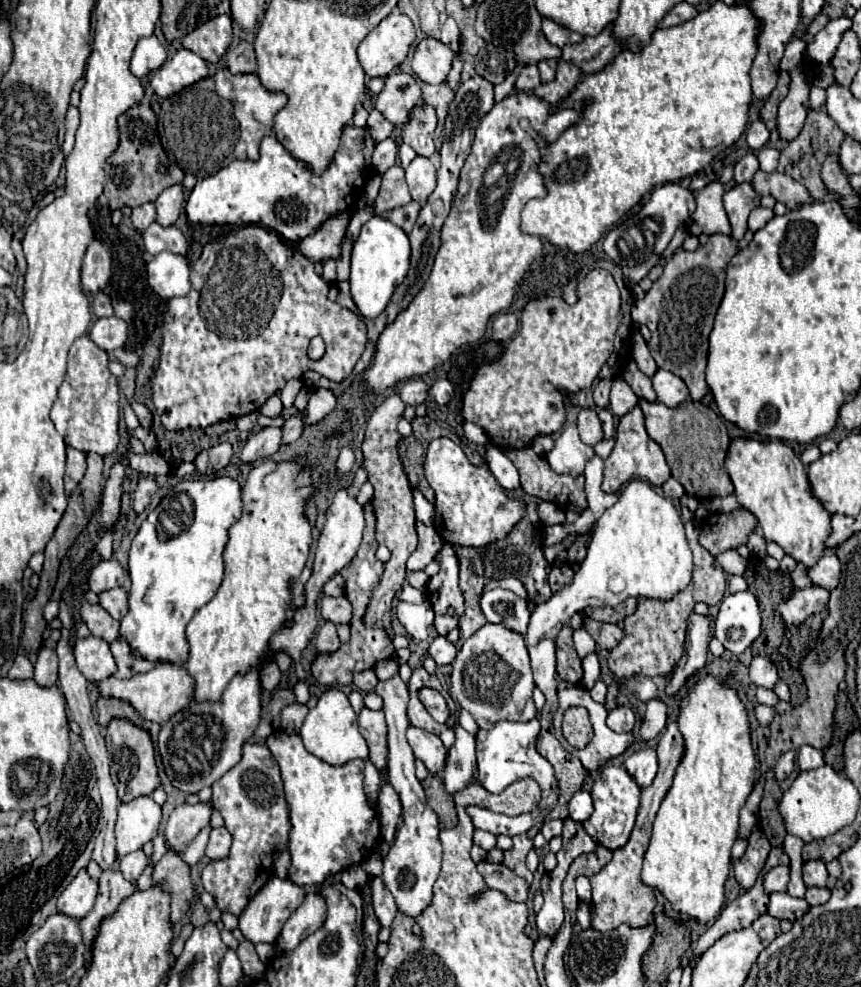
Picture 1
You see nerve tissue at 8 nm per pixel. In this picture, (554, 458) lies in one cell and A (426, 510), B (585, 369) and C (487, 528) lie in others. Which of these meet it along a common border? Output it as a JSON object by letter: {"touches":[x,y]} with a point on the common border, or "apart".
{"A":"apart","B":{"touches":[560,428]},"C":"apart"}

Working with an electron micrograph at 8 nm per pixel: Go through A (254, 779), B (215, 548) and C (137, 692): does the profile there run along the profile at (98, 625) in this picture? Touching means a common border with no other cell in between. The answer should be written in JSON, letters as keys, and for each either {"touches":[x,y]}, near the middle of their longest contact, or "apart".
{"A":"apart","B":{"touches":[119,629]},"C":"apart"}

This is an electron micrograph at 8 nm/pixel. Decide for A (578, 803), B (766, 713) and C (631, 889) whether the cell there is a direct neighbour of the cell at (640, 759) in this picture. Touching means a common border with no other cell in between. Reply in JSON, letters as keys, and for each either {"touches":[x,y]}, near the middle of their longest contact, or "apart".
{"A":"apart","B":"apart","C":{"touches":[656,770]}}

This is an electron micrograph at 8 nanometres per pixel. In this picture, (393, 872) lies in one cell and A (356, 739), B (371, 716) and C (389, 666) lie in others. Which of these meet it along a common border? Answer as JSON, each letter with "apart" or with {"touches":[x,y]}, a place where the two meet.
{"A":"apart","B":{"touches":[386,738]},"C":{"touches":[388,678]}}

